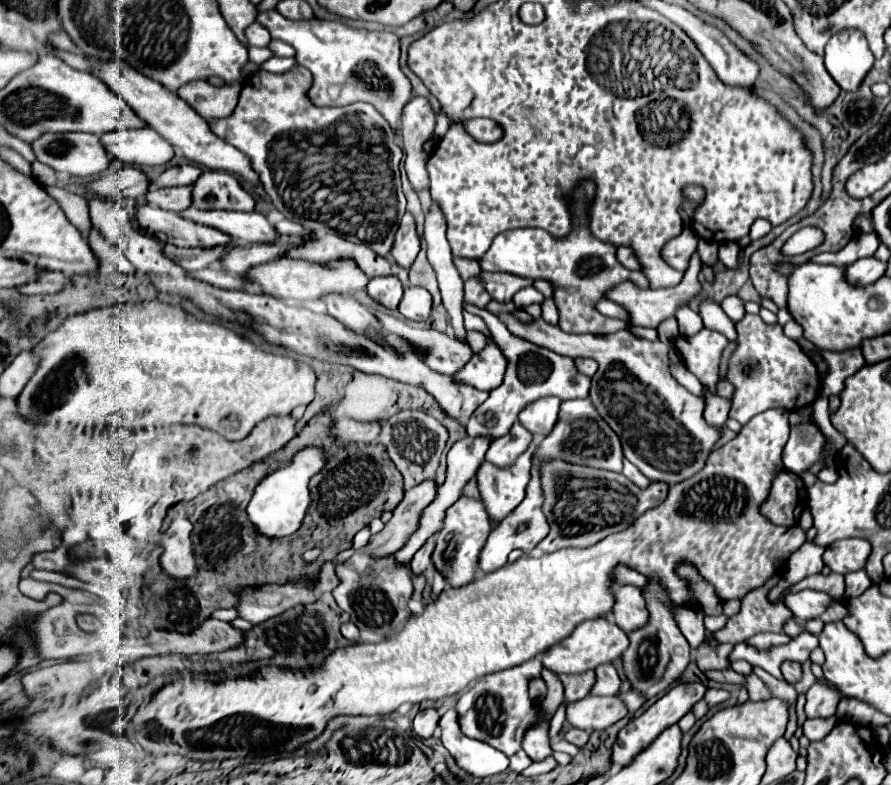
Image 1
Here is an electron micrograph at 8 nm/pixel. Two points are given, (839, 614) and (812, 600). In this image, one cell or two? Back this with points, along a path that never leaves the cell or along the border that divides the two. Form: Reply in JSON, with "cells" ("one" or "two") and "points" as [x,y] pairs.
{"cells":"two","points":[[820,618],[827,611],[827,608],[829,608],[829,606],[832,603],[843,602]]}

